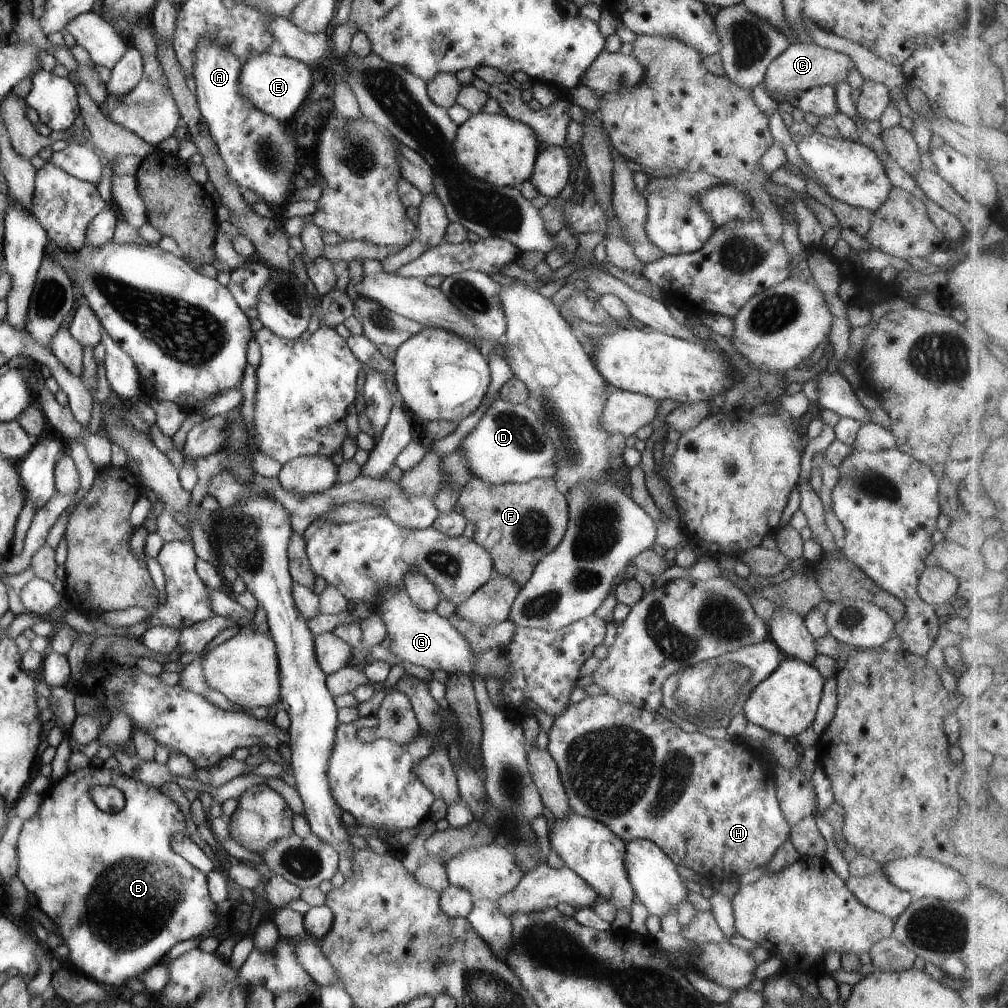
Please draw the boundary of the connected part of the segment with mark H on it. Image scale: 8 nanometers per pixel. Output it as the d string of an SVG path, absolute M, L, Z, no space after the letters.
M608 695L587 696L577 704L571 704L564 714L554 718L554 724L548 732L548 753L556 762L562 785L568 796L568 804L577 814L586 816L604 824L615 836L622 841L640 838L656 844L674 865L683 866L697 872L706 882L720 882L722 879L735 879L739 881L742 876L760 866L767 866L774 858L778 848L788 842L793 826L788 826L782 808L778 803L775 786L775 776L770 772L767 765L759 767L758 763L764 762L762 756L744 750L747 746L741 740L713 740L702 734L702 731L684 732L676 724L661 716L657 711L636 708Z

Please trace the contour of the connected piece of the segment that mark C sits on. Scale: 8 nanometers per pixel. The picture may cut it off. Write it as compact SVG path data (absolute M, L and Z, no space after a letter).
M812 40L805 43L796 42L768 65L764 82L771 92L771 96L779 103L785 100L785 96L792 91L848 83L852 68L855 68L855 62L846 53L820 46Z

